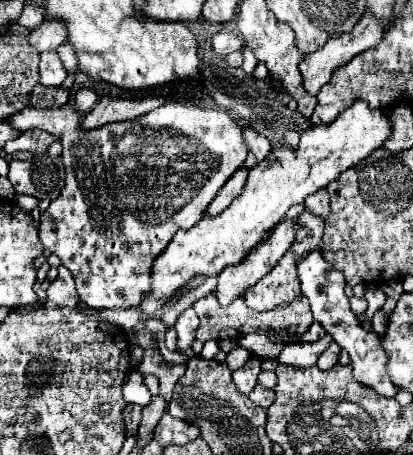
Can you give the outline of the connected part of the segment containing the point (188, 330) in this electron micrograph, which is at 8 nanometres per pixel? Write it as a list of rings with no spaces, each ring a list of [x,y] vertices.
[[[189,306],[189,308],[177,318],[177,322],[175,322],[175,330],[177,330],[177,336],[179,336],[177,350],[185,350],[185,348],[191,346],[191,342],[195,340],[197,326],[199,326],[199,318],[195,316],[193,306]]]

